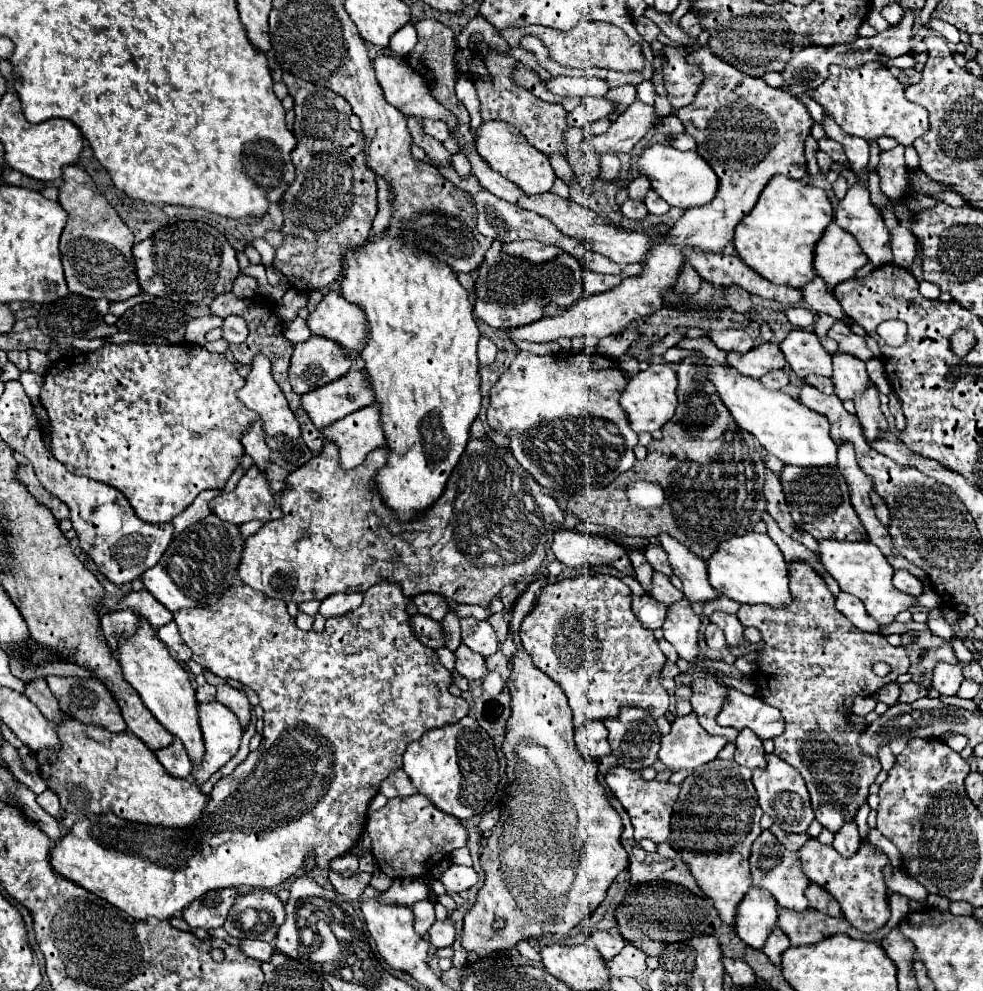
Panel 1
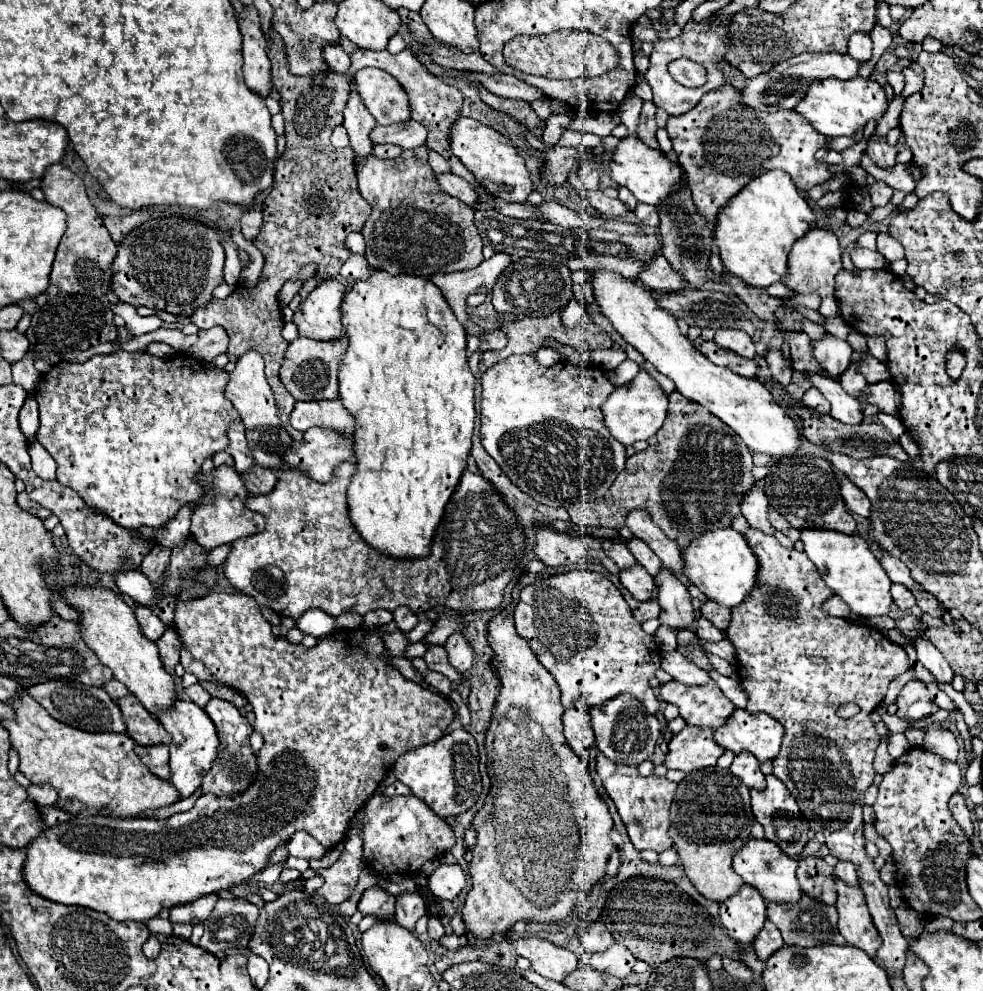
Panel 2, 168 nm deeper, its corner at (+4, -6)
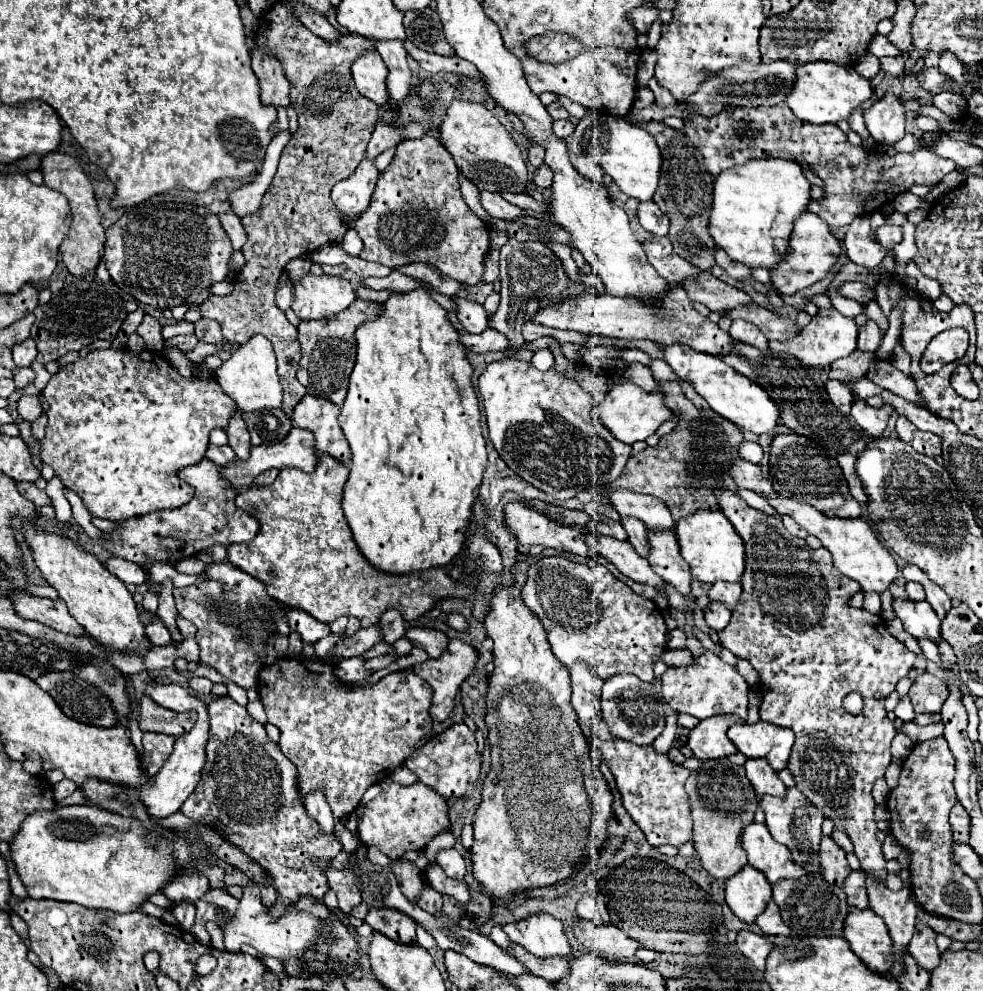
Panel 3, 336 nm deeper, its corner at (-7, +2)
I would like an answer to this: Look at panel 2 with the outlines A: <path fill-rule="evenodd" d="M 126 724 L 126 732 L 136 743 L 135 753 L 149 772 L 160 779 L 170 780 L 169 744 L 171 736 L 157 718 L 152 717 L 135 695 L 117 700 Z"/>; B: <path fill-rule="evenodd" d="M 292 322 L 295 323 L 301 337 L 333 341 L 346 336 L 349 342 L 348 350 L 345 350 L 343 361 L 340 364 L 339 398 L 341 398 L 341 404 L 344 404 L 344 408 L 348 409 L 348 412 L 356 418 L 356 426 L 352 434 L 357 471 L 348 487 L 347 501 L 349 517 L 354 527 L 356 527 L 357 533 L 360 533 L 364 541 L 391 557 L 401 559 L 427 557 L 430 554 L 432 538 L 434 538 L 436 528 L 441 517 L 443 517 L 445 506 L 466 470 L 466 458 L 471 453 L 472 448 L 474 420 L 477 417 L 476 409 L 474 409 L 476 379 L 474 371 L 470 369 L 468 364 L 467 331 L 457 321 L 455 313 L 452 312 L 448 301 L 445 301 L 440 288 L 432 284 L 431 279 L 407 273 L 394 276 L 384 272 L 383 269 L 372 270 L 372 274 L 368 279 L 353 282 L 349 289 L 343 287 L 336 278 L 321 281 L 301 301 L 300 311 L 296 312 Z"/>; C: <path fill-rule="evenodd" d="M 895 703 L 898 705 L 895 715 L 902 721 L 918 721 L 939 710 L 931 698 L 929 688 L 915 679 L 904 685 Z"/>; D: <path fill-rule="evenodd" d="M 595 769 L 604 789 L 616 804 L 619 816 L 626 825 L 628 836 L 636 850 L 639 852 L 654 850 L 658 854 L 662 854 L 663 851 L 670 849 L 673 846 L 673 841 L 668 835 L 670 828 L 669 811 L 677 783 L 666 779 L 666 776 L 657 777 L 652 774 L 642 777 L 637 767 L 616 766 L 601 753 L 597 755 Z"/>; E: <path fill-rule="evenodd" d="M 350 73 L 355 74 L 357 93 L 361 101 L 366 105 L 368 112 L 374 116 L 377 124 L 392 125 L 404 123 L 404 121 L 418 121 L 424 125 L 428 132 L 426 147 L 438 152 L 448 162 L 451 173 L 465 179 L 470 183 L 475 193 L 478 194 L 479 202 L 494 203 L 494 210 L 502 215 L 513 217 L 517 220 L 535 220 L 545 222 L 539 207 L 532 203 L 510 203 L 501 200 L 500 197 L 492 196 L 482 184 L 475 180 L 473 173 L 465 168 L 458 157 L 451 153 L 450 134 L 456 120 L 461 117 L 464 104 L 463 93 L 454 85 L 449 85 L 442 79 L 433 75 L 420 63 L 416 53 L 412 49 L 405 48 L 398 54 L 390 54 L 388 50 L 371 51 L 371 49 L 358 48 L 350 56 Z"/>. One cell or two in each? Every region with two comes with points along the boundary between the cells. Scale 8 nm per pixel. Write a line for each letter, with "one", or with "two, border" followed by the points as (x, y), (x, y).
A: two, border (136, 745), (148, 746), (161, 743), (168, 745)
B: two, border (348, 289), (341, 298), (339, 307), (340, 321), (345, 335)
C: one
D: one
E: two, border (355, 73), (364, 66), (375, 66), (389, 72), (407, 94), (411, 118)

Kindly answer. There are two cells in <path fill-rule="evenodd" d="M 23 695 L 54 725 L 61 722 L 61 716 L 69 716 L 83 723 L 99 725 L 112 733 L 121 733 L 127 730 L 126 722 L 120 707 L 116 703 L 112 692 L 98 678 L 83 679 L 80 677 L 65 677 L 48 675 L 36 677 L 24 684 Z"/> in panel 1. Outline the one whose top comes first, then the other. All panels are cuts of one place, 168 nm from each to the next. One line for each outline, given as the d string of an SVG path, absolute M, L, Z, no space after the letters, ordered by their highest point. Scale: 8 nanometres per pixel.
M48 675L45 677L45 683L48 685L53 698L57 699L60 710L65 716L83 721L83 723L99 725L99 727L104 727L112 733L121 733L127 730L126 722L112 692L95 676L91 679L80 679L80 677Z
M36 677L36 679L24 684L23 695L33 705L36 705L54 725L61 722L61 716L65 716L63 711L60 710L57 699L53 698L44 677Z

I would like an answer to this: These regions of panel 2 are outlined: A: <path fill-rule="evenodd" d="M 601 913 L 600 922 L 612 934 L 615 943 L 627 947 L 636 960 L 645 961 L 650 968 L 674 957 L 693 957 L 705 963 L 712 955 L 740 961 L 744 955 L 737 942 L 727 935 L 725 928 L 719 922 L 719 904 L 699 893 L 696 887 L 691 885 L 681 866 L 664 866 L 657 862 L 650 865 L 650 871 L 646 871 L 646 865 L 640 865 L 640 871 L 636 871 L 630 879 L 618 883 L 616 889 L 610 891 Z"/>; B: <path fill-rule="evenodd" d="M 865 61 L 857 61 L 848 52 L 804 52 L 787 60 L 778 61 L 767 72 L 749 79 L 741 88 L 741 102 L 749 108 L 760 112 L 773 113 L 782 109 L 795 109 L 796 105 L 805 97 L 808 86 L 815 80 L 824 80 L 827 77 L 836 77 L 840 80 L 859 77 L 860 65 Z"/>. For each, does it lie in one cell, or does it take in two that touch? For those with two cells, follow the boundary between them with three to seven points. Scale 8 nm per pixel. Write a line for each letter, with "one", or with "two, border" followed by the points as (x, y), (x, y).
A: one
B: one

